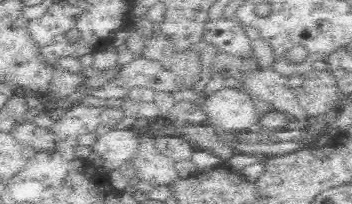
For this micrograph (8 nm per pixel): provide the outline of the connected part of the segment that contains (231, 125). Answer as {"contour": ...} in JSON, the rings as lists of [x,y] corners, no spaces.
{"contour":[[[230,84],[222,87],[203,101],[202,109],[207,119],[226,131],[243,133],[257,125],[263,110],[245,92]]]}

